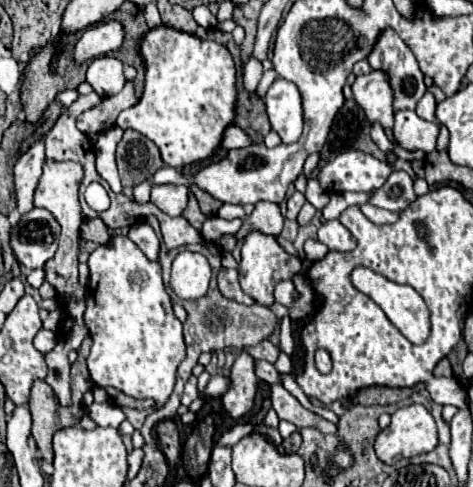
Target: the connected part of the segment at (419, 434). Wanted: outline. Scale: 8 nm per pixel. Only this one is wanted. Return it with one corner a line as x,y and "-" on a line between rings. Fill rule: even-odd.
412,404
392,414
392,424
378,434
374,450
384,464
394,464
400,458
430,452
436,444
438,432
432,414
422,404

